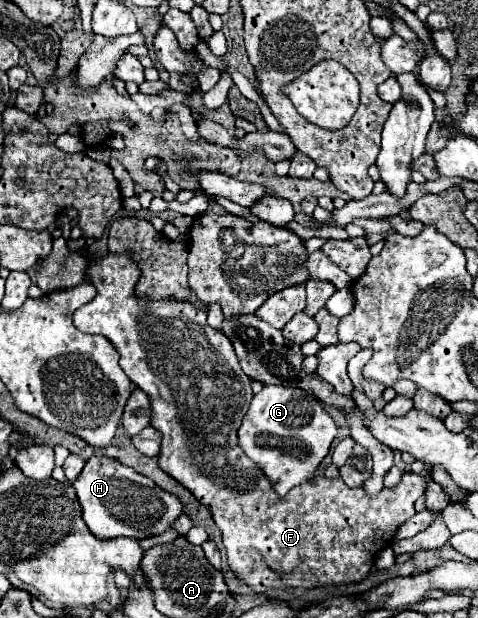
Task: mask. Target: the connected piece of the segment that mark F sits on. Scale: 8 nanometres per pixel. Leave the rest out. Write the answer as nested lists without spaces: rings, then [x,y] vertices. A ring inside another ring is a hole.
[[[84,253],[84,255],[88,255],[88,267],[86,267],[84,275],[86,275],[86,279],[96,287],[96,297],[94,297],[88,305],[80,307],[80,309],[74,313],[72,321],[74,321],[76,329],[80,329],[82,333],[104,335],[108,341],[112,341],[114,349],[120,353],[120,367],[124,369],[124,373],[128,375],[128,379],[130,379],[138,389],[142,389],[142,391],[148,395],[148,399],[150,399],[150,409],[152,409],[150,425],[152,425],[156,431],[162,433],[162,445],[160,445],[160,453],[158,453],[158,457],[156,457],[156,459],[158,459],[158,467],[160,467],[162,471],[166,471],[172,479],[176,479],[180,485],[184,485],[184,487],[198,499],[198,503],[204,505],[204,507],[212,513],[212,519],[214,519],[214,523],[218,525],[218,529],[220,529],[220,533],[222,533],[222,543],[224,543],[224,547],[226,547],[228,565],[230,565],[230,569],[234,571],[234,575],[236,575],[238,579],[242,579],[246,585],[250,585],[252,591],[258,593],[258,595],[260,595],[260,593],[266,593],[268,589],[288,589],[288,587],[292,587],[292,589],[296,591],[296,597],[300,597],[304,591],[308,591],[308,589],[312,589],[312,587],[326,587],[326,585],[332,585],[332,583],[334,583],[334,585],[342,585],[342,583],[346,585],[346,583],[360,583],[360,581],[364,581],[364,579],[370,575],[370,567],[372,567],[376,555],[378,555],[382,549],[386,549],[386,547],[392,545],[398,527],[400,527],[406,519],[410,519],[410,517],[416,513],[416,511],[414,511],[414,501],[416,501],[420,495],[424,495],[424,491],[426,491],[426,481],[428,481],[428,475],[430,475],[432,465],[424,465],[424,473],[422,473],[422,475],[414,475],[412,471],[410,471],[410,473],[404,473],[402,479],[400,479],[400,483],[398,483],[396,487],[390,487],[390,489],[384,487],[378,495],[368,495],[368,493],[364,493],[362,487],[348,487],[340,477],[328,479],[328,477],[322,475],[322,477],[318,477],[318,479],[314,477],[314,479],[304,481],[302,485],[298,485],[296,489],[292,489],[288,495],[280,497],[280,495],[272,489],[272,483],[270,483],[270,479],[262,473],[262,469],[260,469],[256,463],[252,463],[252,461],[244,455],[244,451],[240,449],[240,445],[238,445],[238,427],[240,427],[242,417],[246,415],[246,411],[248,411],[248,407],[250,407],[254,395],[252,395],[252,387],[250,387],[252,379],[242,371],[242,367],[240,367],[240,363],[238,363],[238,357],[236,357],[236,353],[234,353],[234,347],[232,347],[230,339],[228,339],[222,331],[212,329],[212,327],[206,323],[206,311],[200,309],[200,307],[196,307],[196,305],[192,305],[190,301],[176,301],[176,297],[150,299],[150,297],[136,295],[134,289],[136,289],[136,283],[138,283],[138,279],[140,279],[140,269],[138,269],[138,265],[132,261],[132,253],[104,253],[104,255],[98,255],[98,253],[92,253],[92,255],[90,255],[90,253]]]

